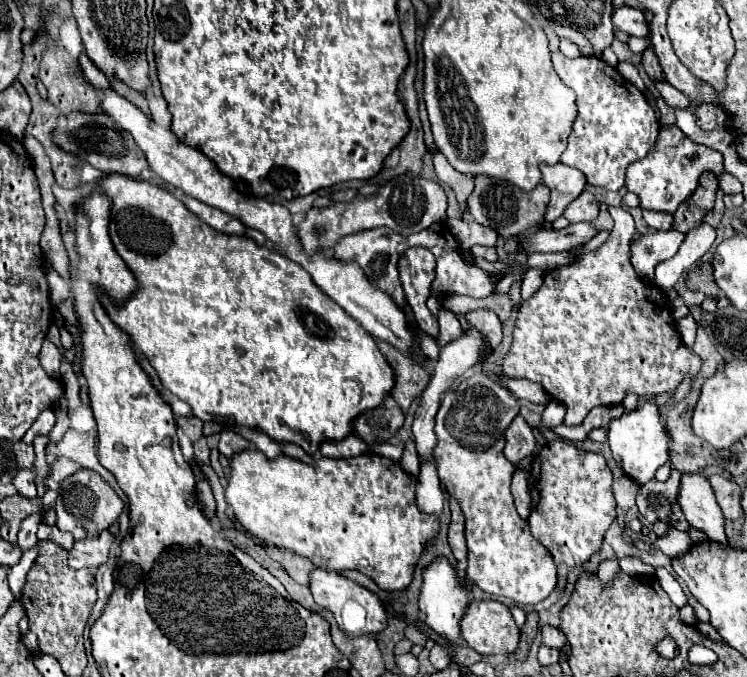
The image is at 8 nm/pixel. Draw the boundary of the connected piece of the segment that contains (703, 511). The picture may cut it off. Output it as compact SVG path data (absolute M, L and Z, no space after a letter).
M682 475L684 481L682 481L682 487L680 487L680 507L682 507L682 513L686 515L686 521L704 531L706 537L710 541L716 541L716 543L728 543L726 535L724 535L724 513L716 501L716 495L714 495L714 489L708 485L708 479L704 475Z

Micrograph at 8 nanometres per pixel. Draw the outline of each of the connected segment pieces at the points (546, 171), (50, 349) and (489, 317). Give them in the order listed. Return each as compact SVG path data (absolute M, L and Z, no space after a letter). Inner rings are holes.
M564 163L540 165L540 171L542 171L542 183L546 183L552 193L546 211L546 221L552 223L584 191L586 177L582 171L568 167Z
M46 337L42 351L40 351L40 363L42 367L48 371L48 375L52 377L60 377L60 365L62 365L62 357L60 357L60 349Z
M468 311L466 321L476 325L488 337L492 347L496 347L502 341L502 323L492 311Z

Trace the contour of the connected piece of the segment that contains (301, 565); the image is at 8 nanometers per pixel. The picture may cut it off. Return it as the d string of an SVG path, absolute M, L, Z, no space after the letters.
M266 545L266 553L272 555L278 563L284 565L284 569L290 573L290 577L302 585L310 585L310 575L316 569L316 565L304 557L294 555L292 551L282 551L276 547L268 547Z

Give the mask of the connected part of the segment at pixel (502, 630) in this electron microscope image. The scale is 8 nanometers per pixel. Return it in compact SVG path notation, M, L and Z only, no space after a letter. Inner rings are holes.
M472 601L460 621L464 641L480 655L512 655L520 631L510 609L498 601Z

